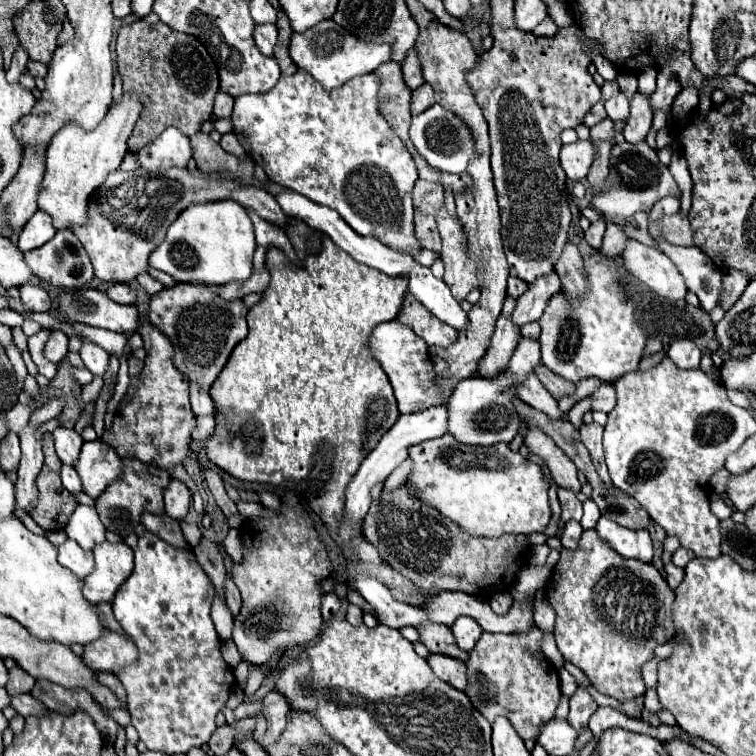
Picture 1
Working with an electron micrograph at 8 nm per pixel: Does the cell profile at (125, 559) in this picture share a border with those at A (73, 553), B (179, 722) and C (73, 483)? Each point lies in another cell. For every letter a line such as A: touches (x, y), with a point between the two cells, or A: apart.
A: touches (93, 566)
B: touches (127, 577)
C: apart

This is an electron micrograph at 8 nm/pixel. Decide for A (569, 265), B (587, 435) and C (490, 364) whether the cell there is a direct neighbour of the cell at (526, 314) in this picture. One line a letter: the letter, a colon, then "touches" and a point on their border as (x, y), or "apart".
A: touches (558, 278)
B: apart
C: touches (513, 321)

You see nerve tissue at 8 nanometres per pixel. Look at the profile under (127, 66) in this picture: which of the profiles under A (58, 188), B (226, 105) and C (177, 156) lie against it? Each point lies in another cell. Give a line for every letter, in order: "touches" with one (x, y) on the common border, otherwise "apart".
A: touches (137, 117)
B: touches (213, 104)
C: touches (161, 132)

